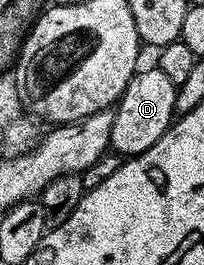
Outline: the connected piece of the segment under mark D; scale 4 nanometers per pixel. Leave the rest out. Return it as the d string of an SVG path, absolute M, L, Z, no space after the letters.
M149 65L146 71L138 70L115 104L110 148L122 157L147 153L147 149L151 149L151 145L155 145L155 141L159 141L159 137L173 126L176 96L177 87L156 65Z

